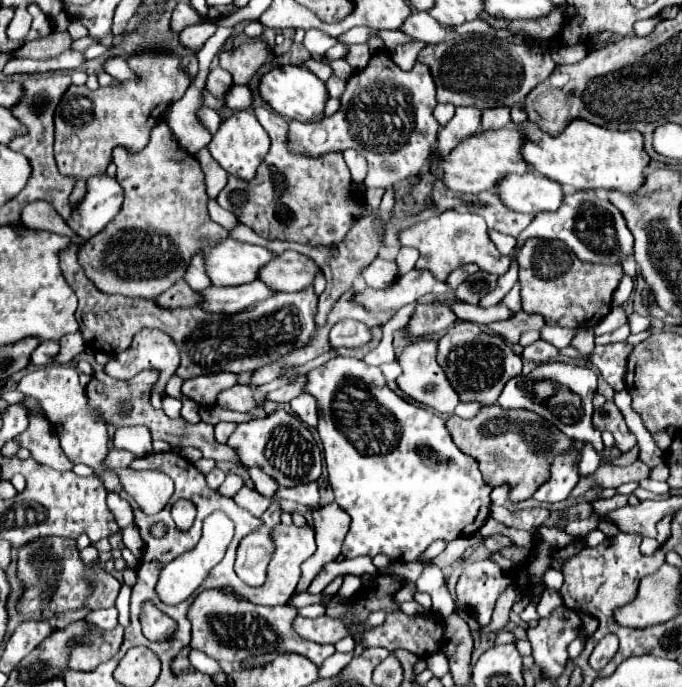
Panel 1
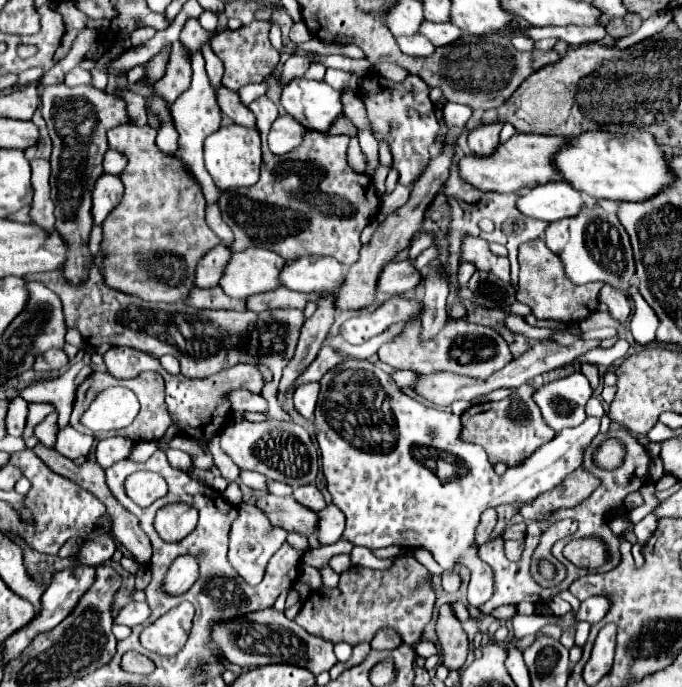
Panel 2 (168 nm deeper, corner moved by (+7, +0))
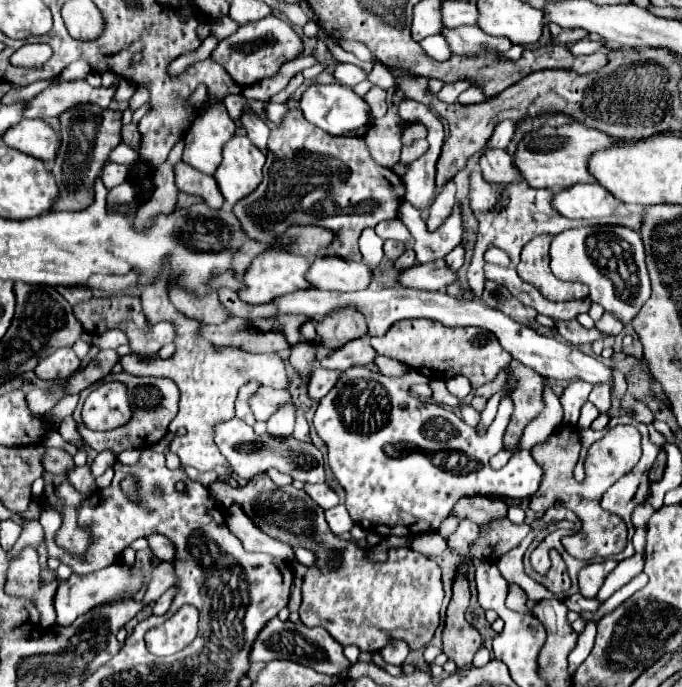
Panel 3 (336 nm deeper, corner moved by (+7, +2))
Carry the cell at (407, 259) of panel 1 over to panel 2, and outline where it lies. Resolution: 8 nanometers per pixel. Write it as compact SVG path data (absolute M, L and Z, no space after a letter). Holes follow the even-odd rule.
M429 231L420 232L416 239L414 239L414 243L410 245L409 259L413 260L418 257L418 255L420 255L426 247L430 247L432 243L434 243L434 233Z

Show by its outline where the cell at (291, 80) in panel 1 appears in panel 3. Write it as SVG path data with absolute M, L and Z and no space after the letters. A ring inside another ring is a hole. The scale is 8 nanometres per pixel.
M312 83L302 93L300 109L310 123L320 127L322 131L328 131L330 135L362 135L370 127L370 109L364 103L364 99L354 95L352 89L342 87L338 83L330 83L330 85Z

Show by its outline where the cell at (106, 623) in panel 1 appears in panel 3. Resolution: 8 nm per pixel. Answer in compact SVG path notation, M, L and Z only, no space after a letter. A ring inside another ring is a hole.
M174 587L170 589L170 591L166 591L156 603L154 603L154 607L152 607L152 613L154 615L164 615L166 611L168 611L168 607L170 607L170 603L172 603L172 597L174 597Z

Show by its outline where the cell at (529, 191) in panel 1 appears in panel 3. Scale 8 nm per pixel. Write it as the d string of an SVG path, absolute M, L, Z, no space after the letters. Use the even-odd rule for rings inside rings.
M580 183L558 191L552 197L552 209L568 219L598 219L606 215L628 215L622 201L614 199L604 187L596 183Z

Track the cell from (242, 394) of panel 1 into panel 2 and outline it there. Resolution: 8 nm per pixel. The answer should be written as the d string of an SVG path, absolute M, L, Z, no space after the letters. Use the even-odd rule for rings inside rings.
M238 389L236 393L230 393L230 401L232 411L260 411L260 413L268 411L268 403L260 393Z

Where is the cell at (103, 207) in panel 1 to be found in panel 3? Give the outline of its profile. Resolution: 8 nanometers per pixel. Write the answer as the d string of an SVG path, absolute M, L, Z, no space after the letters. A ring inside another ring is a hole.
M108 163L102 171L102 181L106 189L114 189L116 185L122 185L126 181L128 175L128 167L118 165L118 163Z

